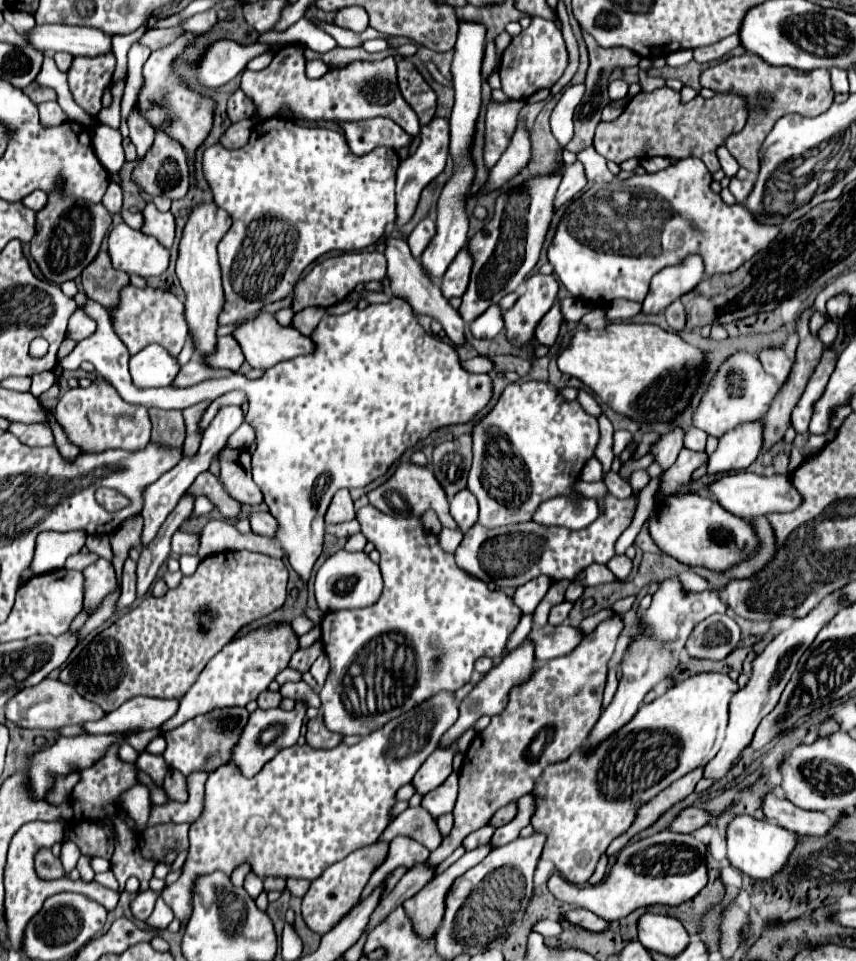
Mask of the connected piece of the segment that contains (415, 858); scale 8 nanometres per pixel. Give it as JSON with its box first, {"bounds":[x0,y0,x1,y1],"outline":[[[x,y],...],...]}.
{"bounds":[357,837,429,904],"outline":[[[395,837],[389,845],[389,855],[385,859],[385,863],[373,873],[373,877],[363,889],[361,897],[357,904],[364,898],[368,897],[371,892],[387,877],[389,871],[393,871],[395,867],[403,865],[403,867],[413,867],[415,863],[421,863],[429,857],[429,849],[409,837]]]}

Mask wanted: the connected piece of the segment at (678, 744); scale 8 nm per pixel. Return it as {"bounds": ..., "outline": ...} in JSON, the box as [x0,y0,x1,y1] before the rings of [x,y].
{"bounds":[531,673,739,885],"outline":[[[695,673],[677,685],[673,685],[665,695],[651,703],[639,707],[635,717],[607,741],[587,749],[579,747],[569,759],[551,763],[543,769],[531,791],[535,799],[535,813],[531,825],[535,831],[547,837],[543,847],[543,859],[551,859],[555,869],[563,879],[575,885],[585,885],[595,873],[601,855],[607,851],[617,835],[623,835],[637,819],[639,809],[667,789],[673,781],[681,779],[697,767],[705,767],[719,751],[725,739],[727,727],[727,707],[733,693],[739,689],[729,675],[723,673]]]}

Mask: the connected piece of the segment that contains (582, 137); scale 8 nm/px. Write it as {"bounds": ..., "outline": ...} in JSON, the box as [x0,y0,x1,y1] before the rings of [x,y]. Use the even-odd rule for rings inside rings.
{"bounds":[565,35,641,153],"outline":[[[585,35],[585,43],[587,43],[587,49],[589,49],[589,71],[587,71],[587,79],[585,79],[585,97],[583,101],[579,103],[577,111],[575,111],[575,137],[569,141],[569,145],[565,147],[567,151],[571,153],[579,153],[587,147],[591,147],[593,143],[593,133],[595,133],[595,127],[597,123],[601,121],[601,111],[603,107],[609,103],[609,95],[607,95],[607,85],[609,85],[609,73],[615,69],[615,67],[631,67],[631,65],[637,65],[641,61],[641,57],[637,57],[633,51],[625,49],[625,47],[611,47],[611,49],[603,49],[597,45],[597,41],[591,37],[591,35]]]}

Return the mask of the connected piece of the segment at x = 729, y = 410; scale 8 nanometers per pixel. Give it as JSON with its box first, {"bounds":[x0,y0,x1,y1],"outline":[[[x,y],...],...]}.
{"bounds":[693,351,779,437],"outline":[[[743,351],[735,353],[713,375],[707,391],[703,393],[701,405],[693,413],[693,425],[713,437],[723,437],[727,431],[743,423],[761,419],[769,411],[777,393],[779,393],[777,381],[765,373],[757,355],[743,353]]]}

